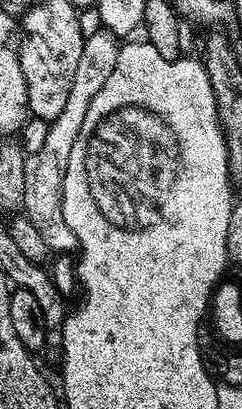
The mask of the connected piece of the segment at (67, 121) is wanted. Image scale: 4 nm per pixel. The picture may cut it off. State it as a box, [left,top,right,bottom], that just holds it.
[23,29,121,252]

